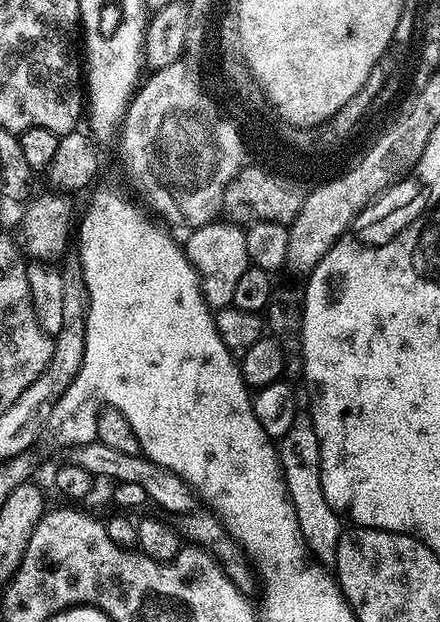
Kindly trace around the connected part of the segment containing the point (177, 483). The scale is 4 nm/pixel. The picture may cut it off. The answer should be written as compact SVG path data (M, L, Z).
M95 439L84 445L71 446L67 453L67 464L82 467L82 471L90 471L93 478L109 477L112 483L121 481L138 483L138 487L142 487L142 491L146 491L148 501L151 504L161 505L168 513L187 515L197 508L198 498L192 492L192 486L185 483L178 475L174 475L174 471L170 471L161 465L155 465L153 461L142 455L138 457L122 455L122 451L113 451L110 447L106 447L106 443Z

